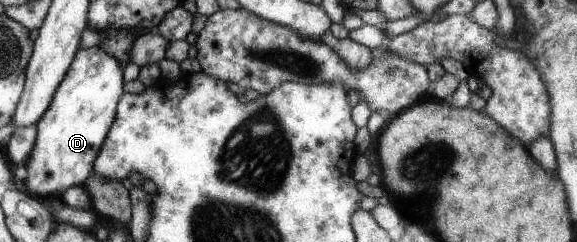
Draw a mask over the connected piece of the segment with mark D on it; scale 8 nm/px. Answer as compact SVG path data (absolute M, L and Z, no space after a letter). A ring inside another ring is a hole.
M98 47L80 49L74 56L73 63L65 78L61 81L55 96L35 128L37 129L33 151L25 163L27 173L24 184L29 195L36 198L59 195L69 187L82 185L93 171L93 161L100 154L102 144L105 143L113 121L116 119L117 103L123 90L123 69L114 56L105 53Z

